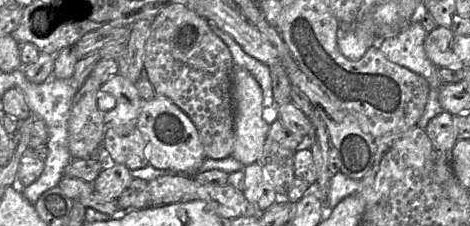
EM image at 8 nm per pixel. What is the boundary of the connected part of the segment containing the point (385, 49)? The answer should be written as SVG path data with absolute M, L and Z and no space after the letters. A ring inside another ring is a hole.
M410 22L396 35L383 39L378 47L387 60L422 76L427 81L427 102L417 123L423 130L433 117L443 111L439 102L439 91L443 86L438 72L440 68L435 66L425 53L426 36L427 32L419 22Z

